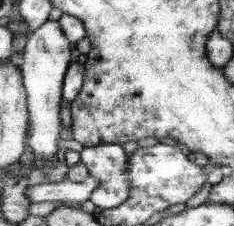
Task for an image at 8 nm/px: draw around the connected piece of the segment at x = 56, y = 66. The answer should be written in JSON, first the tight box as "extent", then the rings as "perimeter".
{"extent":[19,19,74,183],"perimeter":[[[48,19],[42,26],[33,30],[27,38],[23,53],[19,57],[20,70],[24,78],[24,86],[28,95],[29,132],[28,148],[35,154],[42,155],[45,177],[49,183],[60,182],[67,178],[69,167],[63,157],[56,164],[45,161],[51,154],[61,154],[58,146],[62,126],[60,119],[60,102],[62,102],[63,80],[66,76],[70,61],[70,50],[74,47],[64,34],[57,20]]]}

